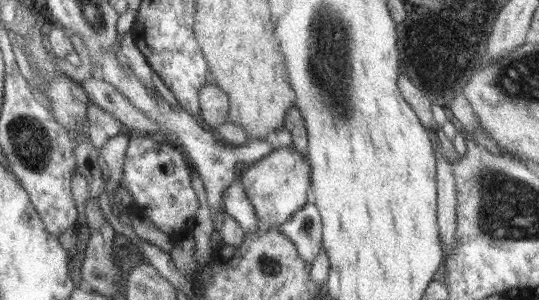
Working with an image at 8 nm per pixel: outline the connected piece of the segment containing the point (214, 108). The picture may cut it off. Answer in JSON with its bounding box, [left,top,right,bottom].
[199,85,229,127]

